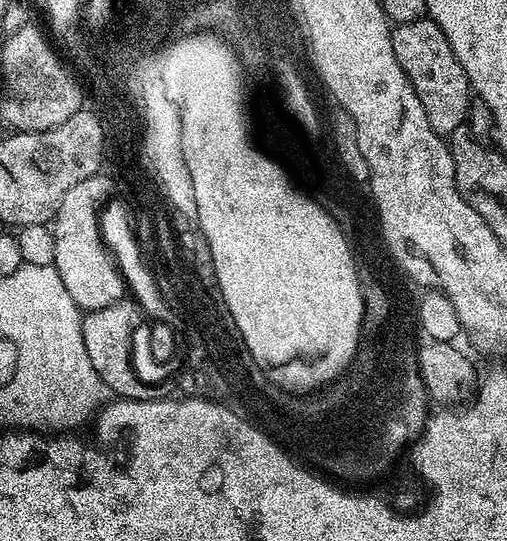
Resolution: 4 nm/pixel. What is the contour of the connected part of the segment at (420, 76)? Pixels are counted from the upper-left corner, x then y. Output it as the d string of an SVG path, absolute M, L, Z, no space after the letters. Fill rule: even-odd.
M430 18L415 20L392 28L392 45L398 66L402 66L410 86L414 86L414 94L418 94L418 102L422 102L422 110L426 110L426 122L430 122L437 136L451 137L458 126L466 123L474 93L458 58L454 58L450 42L446 42L446 34Z

